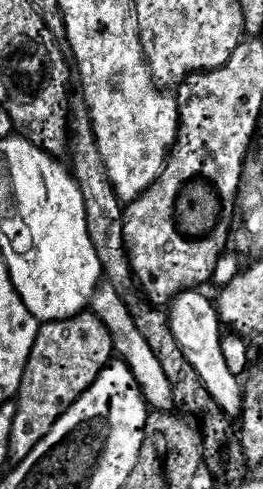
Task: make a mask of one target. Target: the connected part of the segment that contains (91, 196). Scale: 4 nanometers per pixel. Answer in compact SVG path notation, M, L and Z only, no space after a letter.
M75 126L68 144L69 166L76 182L80 185L80 193L84 197L84 217L88 221L88 237L92 240L93 248L100 259L105 282L113 294L124 295L128 311L136 323L136 329L144 336L144 341L151 346L156 357L160 359L160 365L168 376L168 381L176 388L177 394L190 395L186 399L186 407L189 414L202 415L201 426L204 431L222 431L222 418L226 415L218 408L216 401L204 389L204 385L198 382L196 369L188 363L184 353L180 349L180 341L172 333L169 314L159 306L150 303L135 287L136 281L131 269L130 255L127 253L124 241L124 221L126 213L122 198L116 193L112 181L108 177L108 169L104 165L104 157L100 153L100 145L96 141L96 133L93 126Z

